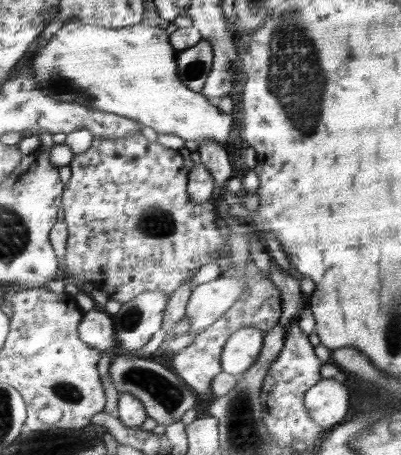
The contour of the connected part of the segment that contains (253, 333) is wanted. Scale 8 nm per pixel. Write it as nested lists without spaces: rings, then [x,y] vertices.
[[[245,326],[238,330],[224,349],[223,372],[233,375],[246,373],[260,357],[265,332],[258,327]]]

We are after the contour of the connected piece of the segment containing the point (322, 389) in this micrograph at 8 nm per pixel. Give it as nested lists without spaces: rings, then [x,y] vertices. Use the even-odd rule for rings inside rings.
[[[320,379],[304,394],[304,407],[312,421],[322,428],[332,428],[348,414],[348,390],[334,379]]]

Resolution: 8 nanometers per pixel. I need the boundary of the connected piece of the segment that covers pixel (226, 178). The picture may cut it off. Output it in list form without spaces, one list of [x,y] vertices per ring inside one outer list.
[[[204,140],[200,145],[200,154],[203,163],[208,166],[212,176],[216,178],[218,188],[226,188],[228,182],[234,177],[234,166],[226,147],[219,144],[218,140]]]

